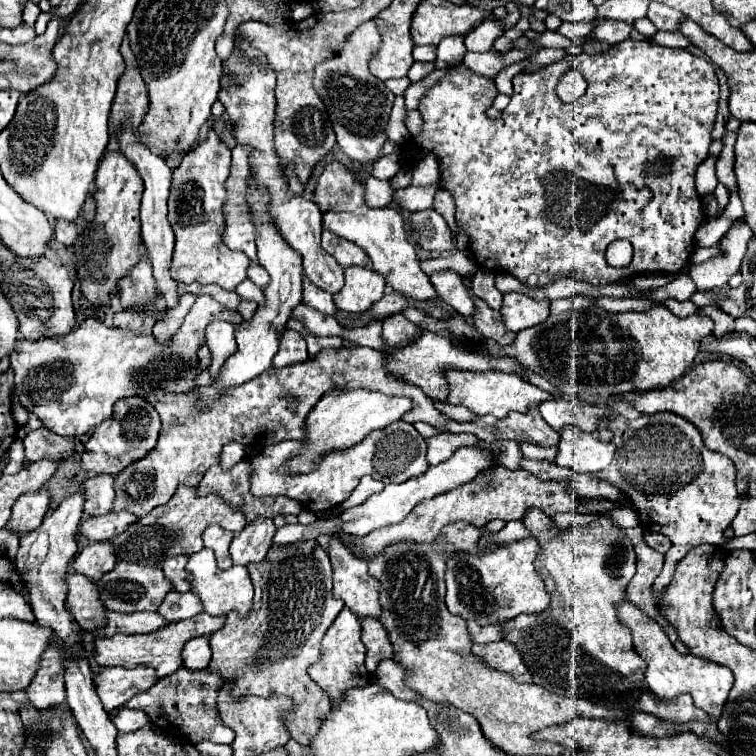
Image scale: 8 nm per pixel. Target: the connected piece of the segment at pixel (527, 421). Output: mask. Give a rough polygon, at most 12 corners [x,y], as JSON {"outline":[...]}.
{"outline":[[537,407],[527,413],[491,415],[473,423],[447,419],[451,433],[483,441],[513,439],[541,447],[559,445]]}

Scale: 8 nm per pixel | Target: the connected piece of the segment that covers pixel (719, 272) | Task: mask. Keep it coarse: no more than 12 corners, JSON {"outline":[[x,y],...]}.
{"outline":[[731,227],[721,253],[691,267],[699,291],[723,287],[739,273],[753,231]]}

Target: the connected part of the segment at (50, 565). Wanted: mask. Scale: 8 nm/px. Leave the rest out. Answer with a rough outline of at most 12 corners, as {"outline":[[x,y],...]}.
{"outline":[[83,487],[21,533],[15,565],[41,627],[65,645],[81,629],[65,609]]}

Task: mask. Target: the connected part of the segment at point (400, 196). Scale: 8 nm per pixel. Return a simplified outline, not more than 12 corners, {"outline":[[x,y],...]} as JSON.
{"outline":[[439,183],[399,189],[395,203],[409,211],[433,207]]}

